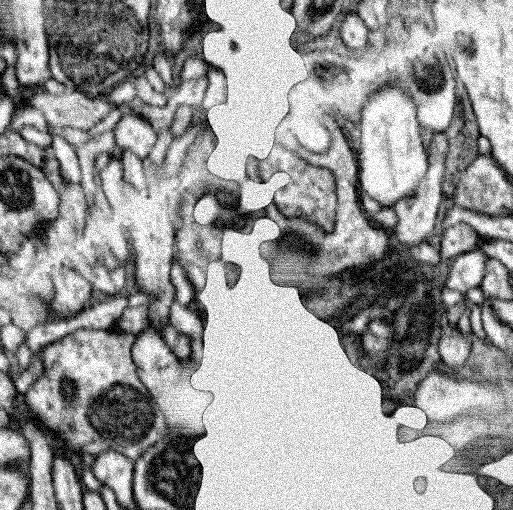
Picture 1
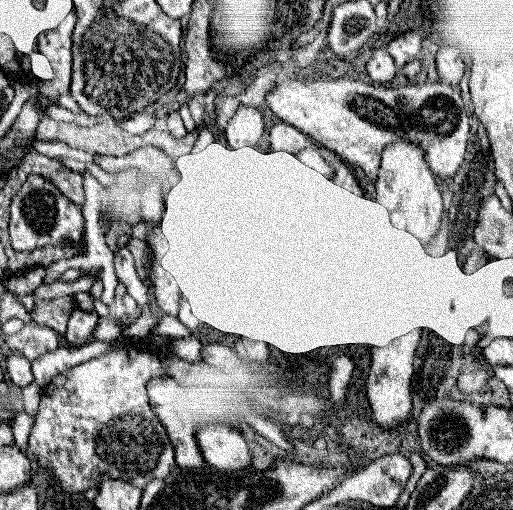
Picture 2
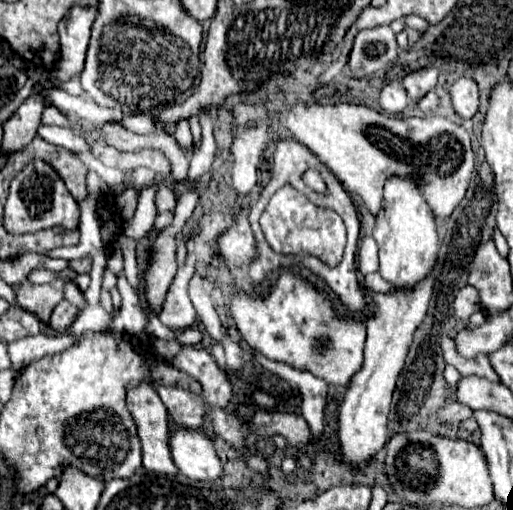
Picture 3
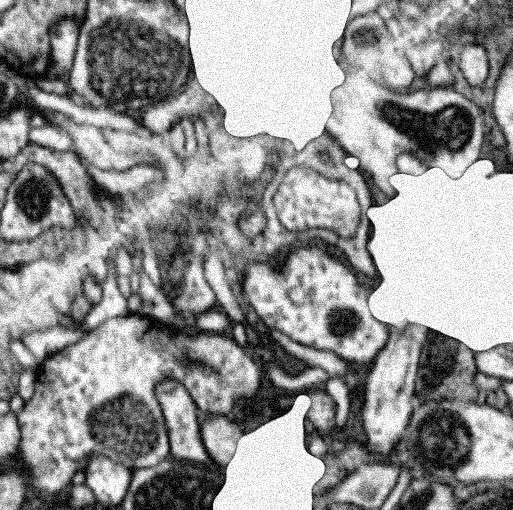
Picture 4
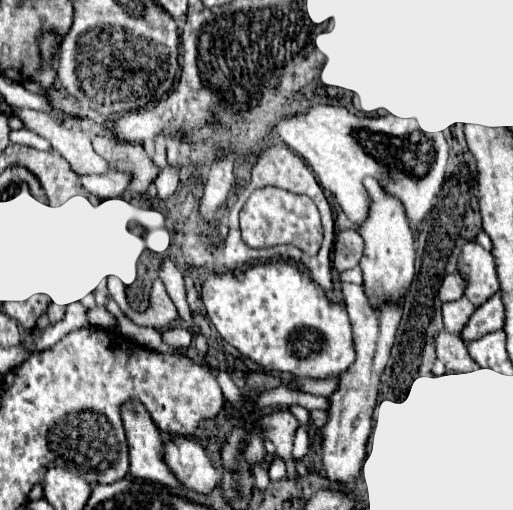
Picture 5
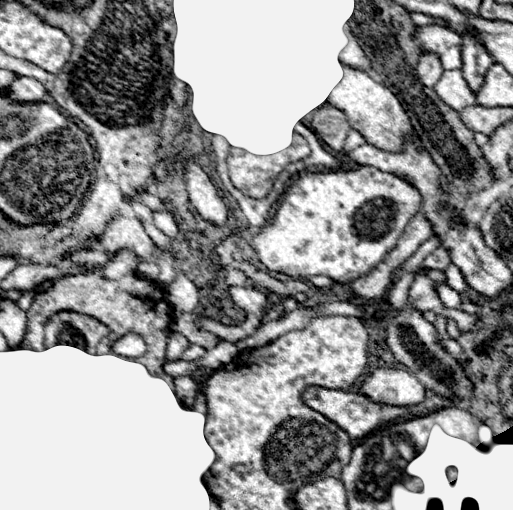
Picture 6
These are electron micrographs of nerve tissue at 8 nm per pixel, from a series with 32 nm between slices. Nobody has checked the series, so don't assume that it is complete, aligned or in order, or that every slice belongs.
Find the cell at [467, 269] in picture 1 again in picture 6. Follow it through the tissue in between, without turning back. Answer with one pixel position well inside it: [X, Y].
[477, 60]

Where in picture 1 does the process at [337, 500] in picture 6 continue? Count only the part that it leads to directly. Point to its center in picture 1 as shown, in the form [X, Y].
[113, 470]

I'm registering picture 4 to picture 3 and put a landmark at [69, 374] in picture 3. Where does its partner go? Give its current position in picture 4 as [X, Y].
[92, 366]

